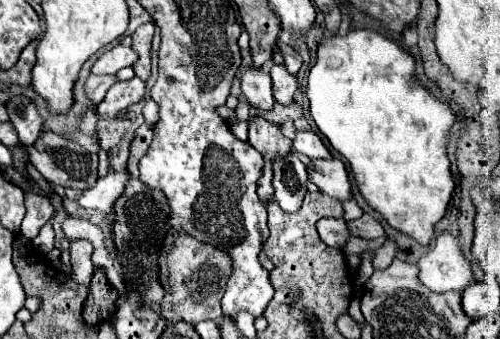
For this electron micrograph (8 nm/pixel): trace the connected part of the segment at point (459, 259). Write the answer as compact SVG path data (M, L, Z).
M441 233L435 245L419 259L419 279L435 293L463 291L473 283L469 261L459 251L457 237Z

